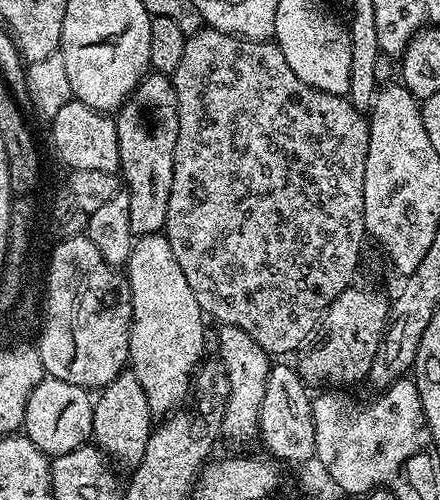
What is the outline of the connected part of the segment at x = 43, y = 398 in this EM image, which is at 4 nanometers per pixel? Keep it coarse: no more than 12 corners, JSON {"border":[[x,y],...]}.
{"border":[[44,378],[22,431],[54,458],[92,439],[88,389]]}

